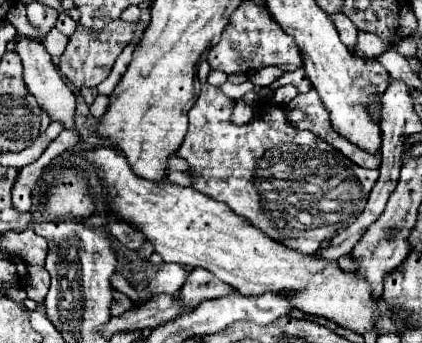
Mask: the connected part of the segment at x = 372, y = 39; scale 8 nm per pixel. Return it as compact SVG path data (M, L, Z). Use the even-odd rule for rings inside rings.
M358 31L358 41L352 47L352 55L366 55L366 59L378 57L386 51L388 47L384 45L382 39L378 39L374 33L366 33L366 31Z

